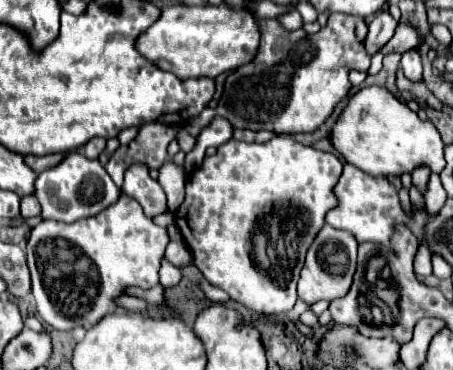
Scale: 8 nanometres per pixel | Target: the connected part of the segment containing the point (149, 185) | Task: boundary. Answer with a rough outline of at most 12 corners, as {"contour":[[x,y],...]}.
{"contour":[[145,163],[125,171],[121,191],[133,197],[149,219],[167,211],[159,181]]}

